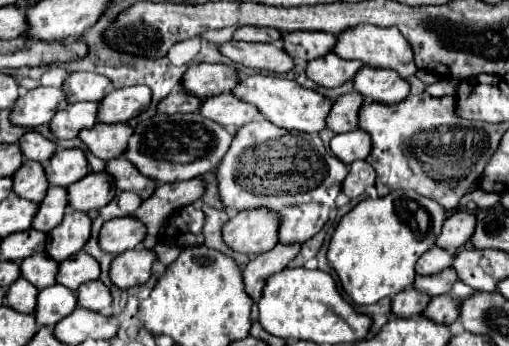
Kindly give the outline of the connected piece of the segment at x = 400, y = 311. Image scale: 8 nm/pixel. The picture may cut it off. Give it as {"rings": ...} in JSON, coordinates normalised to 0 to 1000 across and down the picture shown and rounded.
{"rings":[[[804,829],[804,835],[788,841],[784,853],[776,853],[768,864],[768,905],[776,916],[800,922],[800,916],[811,916],[811,910],[827,910],[827,899],[839,887],[839,876],[843,876],[839,853]]]}

